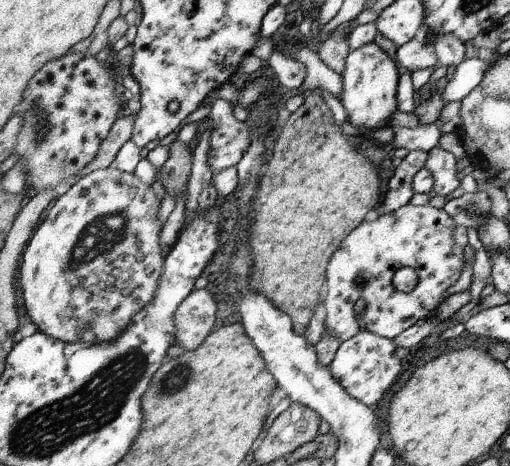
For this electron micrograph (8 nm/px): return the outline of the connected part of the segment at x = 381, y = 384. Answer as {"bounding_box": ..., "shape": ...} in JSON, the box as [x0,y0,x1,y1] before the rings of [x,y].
{"bounding_box":[328,330,400,406],"shape":[[[361,330],[358,335],[345,340],[338,347],[328,367],[331,375],[343,385],[349,395],[370,406],[386,394],[386,390],[392,386],[400,372],[400,360],[394,356],[394,350],[396,348],[390,339]]]}

